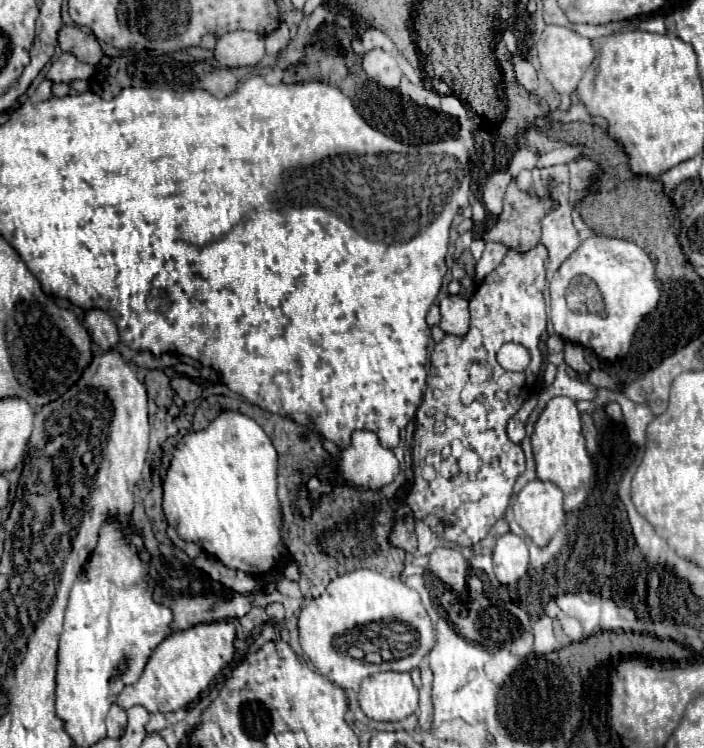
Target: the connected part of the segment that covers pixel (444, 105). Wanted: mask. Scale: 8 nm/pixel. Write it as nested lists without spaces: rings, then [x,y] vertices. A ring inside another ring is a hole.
[[[452,94],[441,97],[441,111],[456,117],[459,123],[467,118],[467,109],[460,100]]]

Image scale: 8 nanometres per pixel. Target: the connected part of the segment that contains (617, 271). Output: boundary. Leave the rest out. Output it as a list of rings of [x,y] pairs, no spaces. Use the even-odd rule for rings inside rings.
[[[590,237],[560,265],[550,281],[550,319],[556,335],[590,347],[600,359],[620,359],[630,351],[632,339],[644,317],[656,309],[662,289],[656,281],[656,261],[632,241]],[[594,293],[600,295],[594,299]]]

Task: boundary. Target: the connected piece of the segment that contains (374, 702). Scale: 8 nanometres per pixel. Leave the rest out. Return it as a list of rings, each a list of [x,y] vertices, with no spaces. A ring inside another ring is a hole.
[[[376,673],[362,681],[358,703],[374,721],[402,721],[418,709],[418,689],[410,673]]]

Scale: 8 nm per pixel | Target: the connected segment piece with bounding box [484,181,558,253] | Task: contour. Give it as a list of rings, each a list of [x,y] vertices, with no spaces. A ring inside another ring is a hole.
[[[512,181],[504,197],[504,211],[498,217],[498,223],[484,235],[484,241],[500,241],[508,249],[514,249],[518,253],[528,253],[530,249],[536,247],[540,239],[540,221],[546,217],[546,213],[550,213],[550,209],[556,209],[556,207],[558,207],[558,201],[552,195],[544,195],[544,197],[530,195],[528,191],[520,191],[516,181]]]

